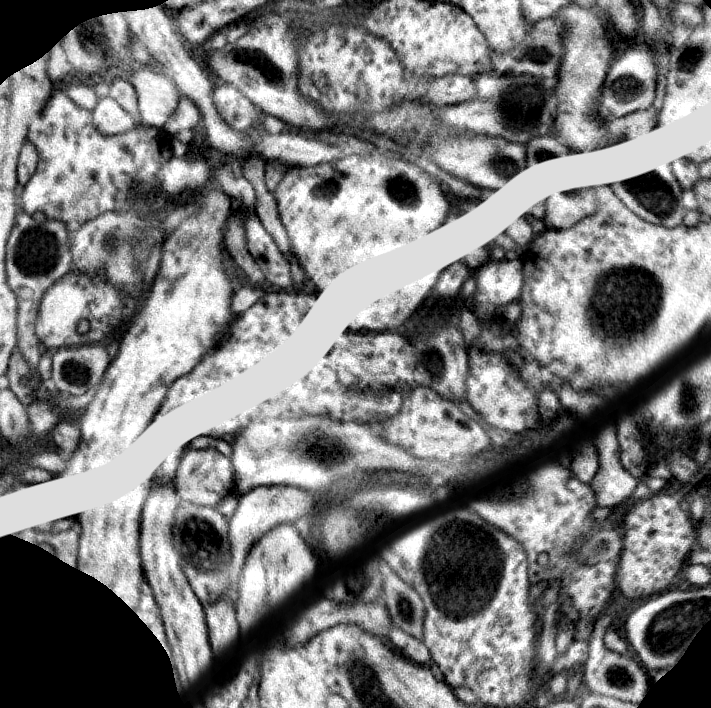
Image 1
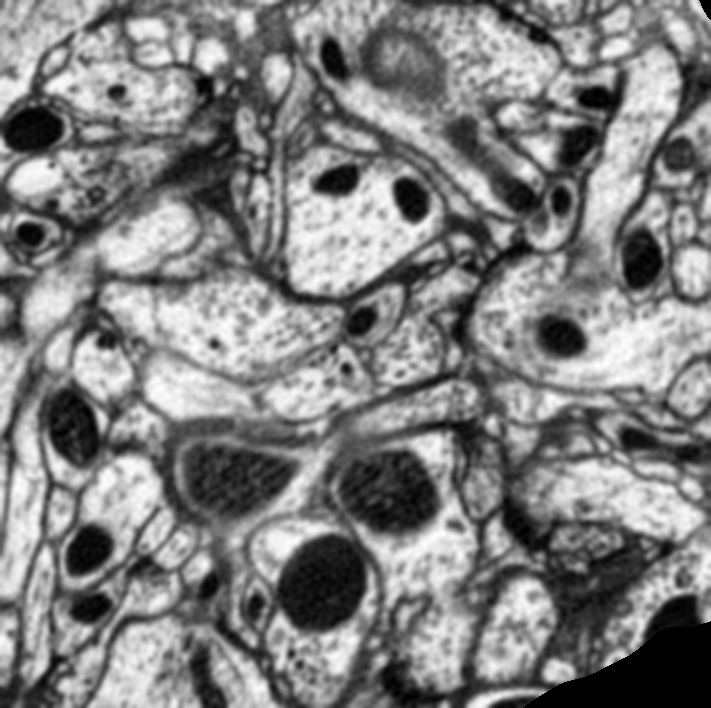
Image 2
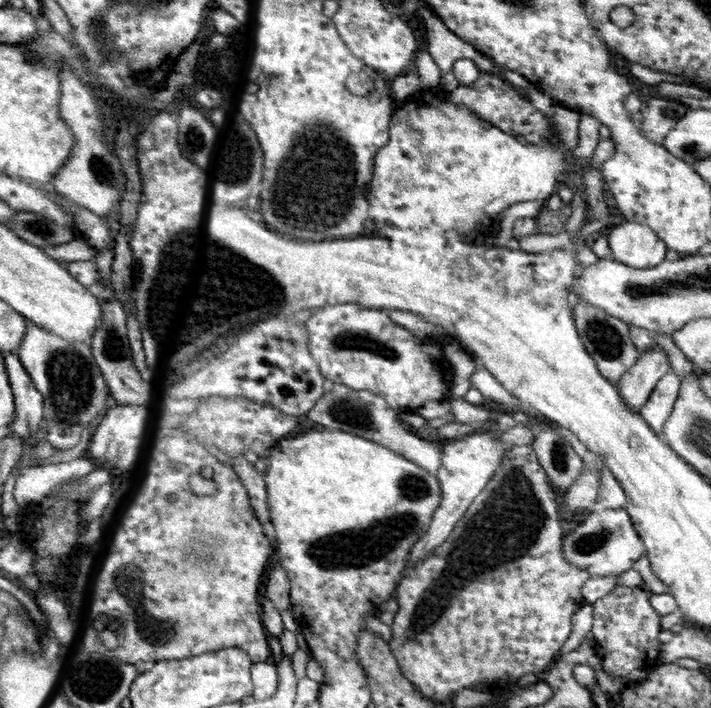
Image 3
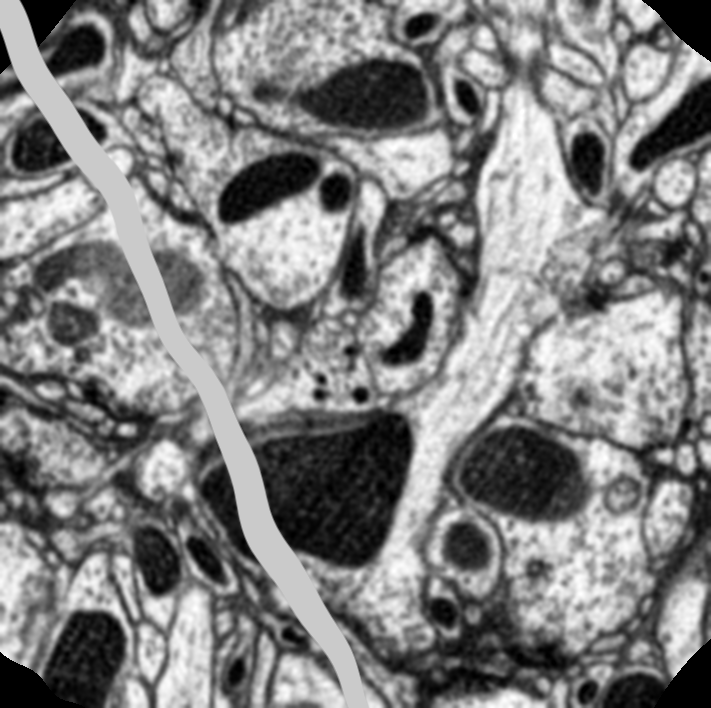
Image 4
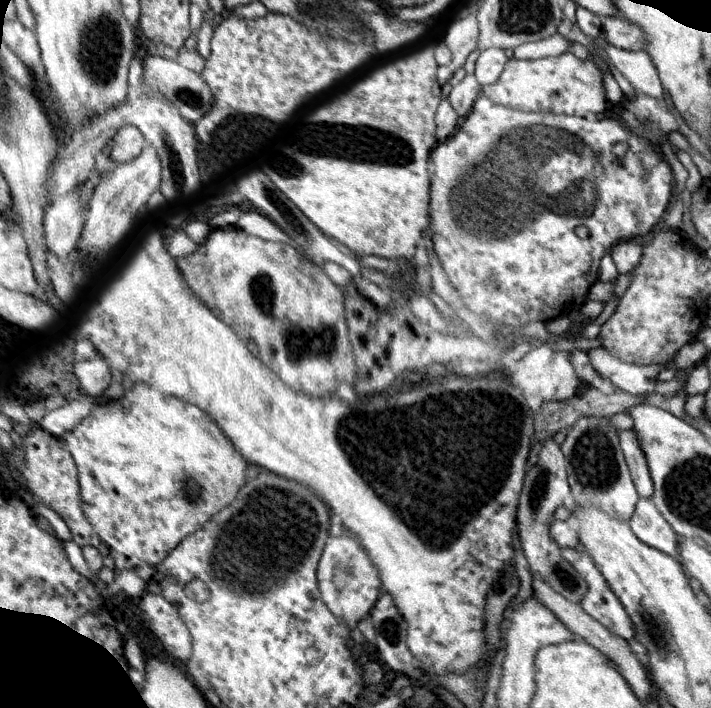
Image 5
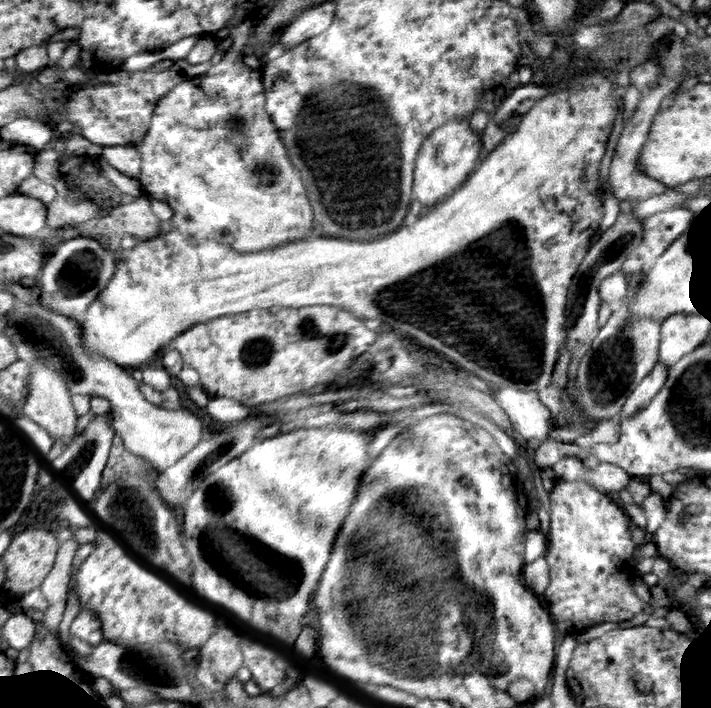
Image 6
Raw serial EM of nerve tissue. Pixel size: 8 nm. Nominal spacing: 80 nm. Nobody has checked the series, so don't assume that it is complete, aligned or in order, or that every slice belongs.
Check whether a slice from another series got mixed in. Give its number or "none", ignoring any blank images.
none

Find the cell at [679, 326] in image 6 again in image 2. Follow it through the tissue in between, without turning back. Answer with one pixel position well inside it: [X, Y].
[60, 507]

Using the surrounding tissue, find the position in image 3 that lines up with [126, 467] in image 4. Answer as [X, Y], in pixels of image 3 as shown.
[109, 455]

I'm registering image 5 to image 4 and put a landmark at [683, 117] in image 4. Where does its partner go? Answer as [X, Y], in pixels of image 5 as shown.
[1, 333]

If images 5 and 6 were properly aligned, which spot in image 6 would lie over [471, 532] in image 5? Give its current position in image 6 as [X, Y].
[536, 252]

